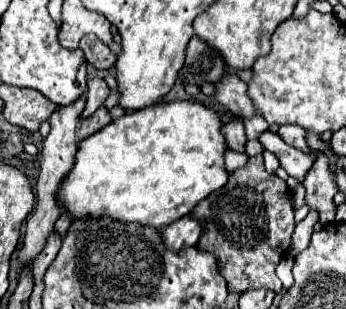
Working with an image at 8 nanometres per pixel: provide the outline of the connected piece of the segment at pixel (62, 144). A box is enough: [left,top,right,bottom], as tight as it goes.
[19,95,85,265]

